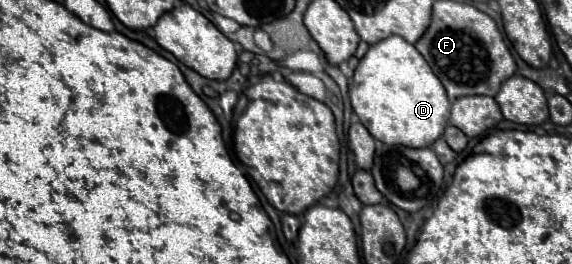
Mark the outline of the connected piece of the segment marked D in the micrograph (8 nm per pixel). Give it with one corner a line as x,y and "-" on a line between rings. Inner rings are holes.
391,35
369,47
367,55
359,61
355,69
349,95
351,95
351,107
357,113
359,121
367,127
367,131
377,141
387,143
387,145
403,145
411,149
431,147
443,135
445,123
449,119
451,105
449,105
447,93
443,91
443,85
439,83
429,63
423,59
423,55
399,35

